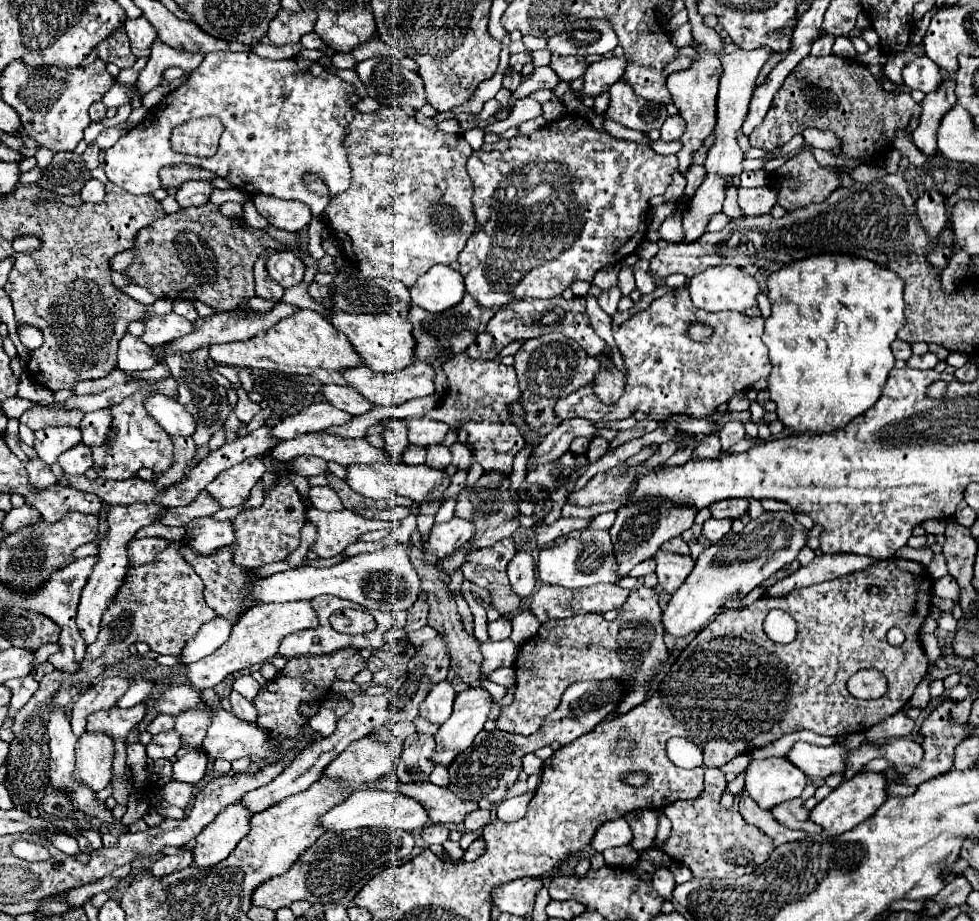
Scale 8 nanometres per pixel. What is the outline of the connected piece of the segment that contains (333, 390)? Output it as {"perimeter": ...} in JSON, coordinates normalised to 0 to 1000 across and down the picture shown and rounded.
{"perimeter":[[[338,416],[338,418],[330,418],[328,427],[330,427],[334,438],[338,438],[340,442],[344,442],[348,446],[354,446],[359,451],[371,451],[381,442],[381,438],[377,438],[361,420],[350,420],[350,418]]]}

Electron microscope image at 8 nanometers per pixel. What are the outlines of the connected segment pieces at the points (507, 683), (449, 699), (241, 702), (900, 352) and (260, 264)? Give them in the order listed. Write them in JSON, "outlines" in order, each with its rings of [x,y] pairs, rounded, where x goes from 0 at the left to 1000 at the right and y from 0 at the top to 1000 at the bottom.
{"outlines":[[[[514,724],[514,726],[504,729],[497,737],[504,739],[504,742],[514,744],[514,746],[518,746],[518,748],[522,748],[524,742],[526,742],[526,729],[524,729],[524,724]]],[[[450,739],[438,750],[434,761],[428,765],[428,776],[440,785],[453,787],[461,776],[463,759],[465,759],[465,748],[461,746],[459,739]]],[[[236,750],[234,755],[234,763],[236,763],[236,772],[248,781],[248,783],[256,783],[260,785],[263,783],[263,770],[258,768],[258,763],[254,759],[250,759],[246,752],[242,750]]],[[[912,370],[912,375],[910,375],[910,379],[912,379],[912,385],[914,385],[914,390],[922,390],[922,392],[926,392],[928,388],[931,388],[931,375],[928,372],[924,372],[924,370]]],[[[271,270],[271,275],[267,275],[267,279],[263,279],[260,283],[260,318],[263,322],[269,322],[269,325],[277,325],[277,327],[285,327],[289,322],[289,312],[279,305],[271,292],[273,288],[273,281],[283,275],[281,270]]]]}

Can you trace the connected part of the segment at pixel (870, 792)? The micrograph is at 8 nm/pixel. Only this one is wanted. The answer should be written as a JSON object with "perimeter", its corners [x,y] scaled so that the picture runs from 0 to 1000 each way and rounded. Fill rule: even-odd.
{"perimeter":[[[875,839],[871,846],[861,848],[855,857],[851,857],[839,872],[835,872],[832,878],[828,878],[826,889],[839,896],[841,907],[859,907],[875,898],[879,891],[886,891],[888,887],[892,887],[892,883],[898,878],[898,874],[904,868],[906,863],[904,863],[904,841],[902,839]]]}

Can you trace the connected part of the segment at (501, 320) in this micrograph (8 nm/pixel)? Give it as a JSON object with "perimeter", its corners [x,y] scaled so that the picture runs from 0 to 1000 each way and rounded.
{"perimeter":[[[569,320],[569,322],[557,325],[557,327],[553,327],[553,325],[526,325],[520,331],[508,336],[506,344],[499,349],[497,357],[487,364],[483,375],[477,377],[477,385],[483,388],[483,390],[489,388],[493,392],[502,392],[522,370],[553,366],[557,362],[575,362],[577,366],[587,368],[606,388],[614,385],[616,379],[620,377],[618,370],[614,366],[610,366],[610,362],[602,353],[602,344],[598,340],[598,325],[596,322],[577,325],[577,322]]]}

